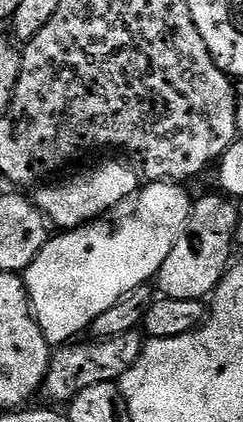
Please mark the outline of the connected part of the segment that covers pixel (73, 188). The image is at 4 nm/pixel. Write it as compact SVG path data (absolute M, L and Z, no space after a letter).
M105 161L90 173L75 174L70 181L61 181L58 185L42 184L42 189L38 191L37 197L35 196L35 204L54 226L58 225L58 230L75 229L82 223L92 222L108 214L105 212L115 208L120 201L128 202L138 192L137 177L139 178L138 170L132 164Z

